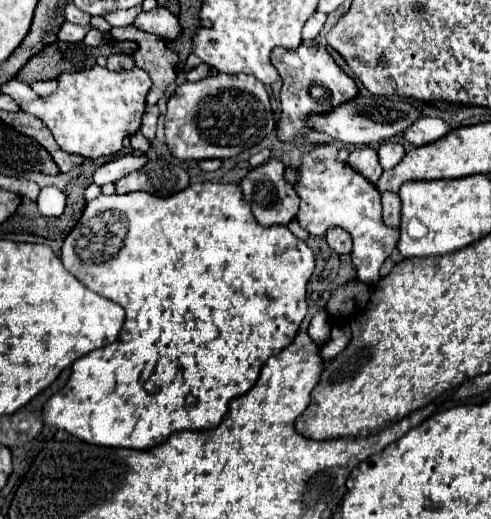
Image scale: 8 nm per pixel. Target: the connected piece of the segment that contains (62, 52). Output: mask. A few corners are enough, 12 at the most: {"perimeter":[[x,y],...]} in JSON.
{"perimeter":[[50,43],[16,75],[28,85],[90,69],[100,49]]}

